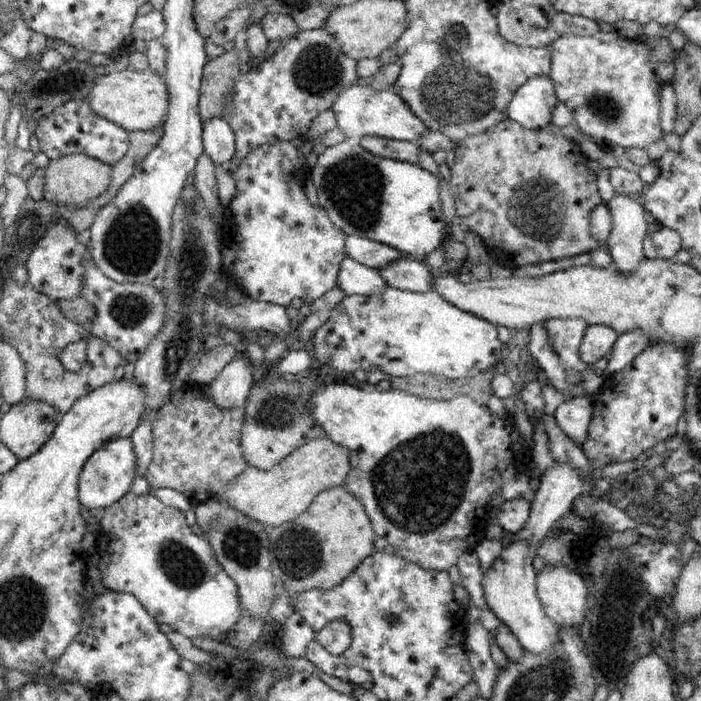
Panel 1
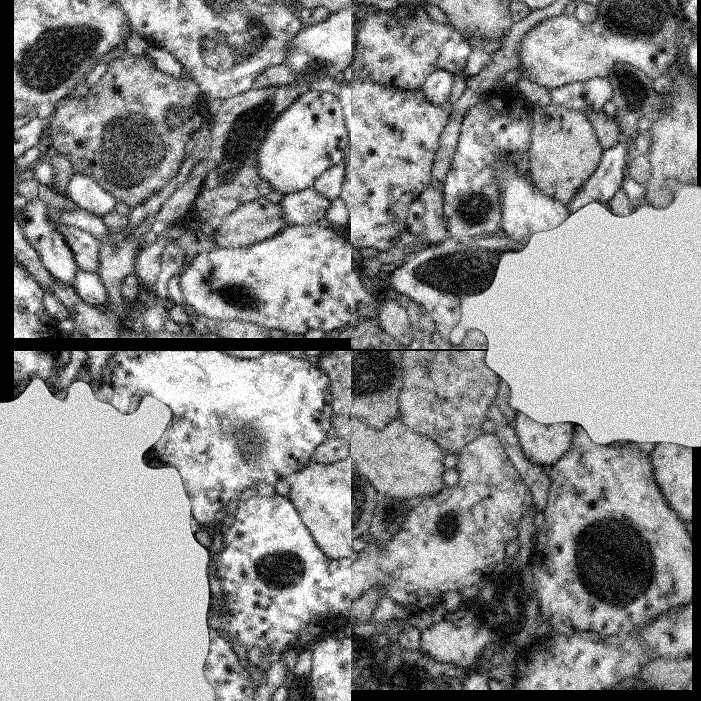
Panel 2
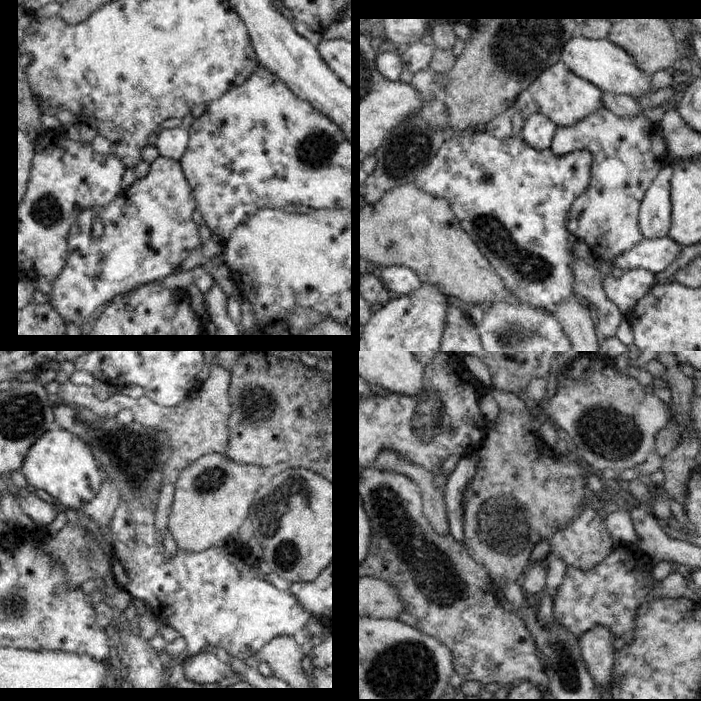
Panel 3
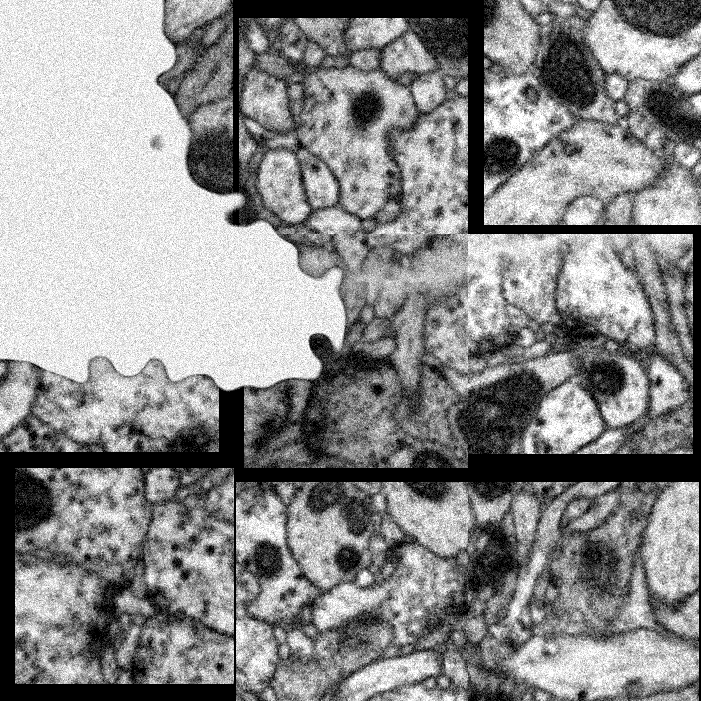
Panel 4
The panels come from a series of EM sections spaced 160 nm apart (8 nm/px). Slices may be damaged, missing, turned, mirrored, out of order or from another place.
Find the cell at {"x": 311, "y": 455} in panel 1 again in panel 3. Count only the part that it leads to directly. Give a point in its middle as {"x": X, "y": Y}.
{"x": 213, "y": 497}

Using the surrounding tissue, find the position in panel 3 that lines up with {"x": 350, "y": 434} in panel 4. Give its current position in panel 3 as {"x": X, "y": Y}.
{"x": 289, "y": 447}

